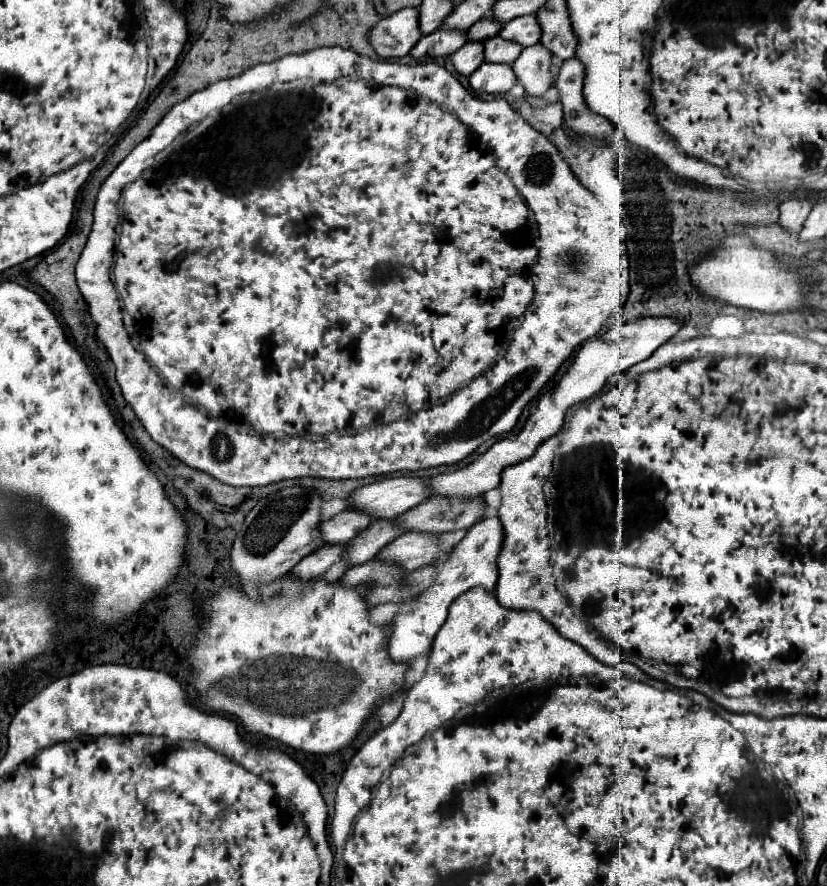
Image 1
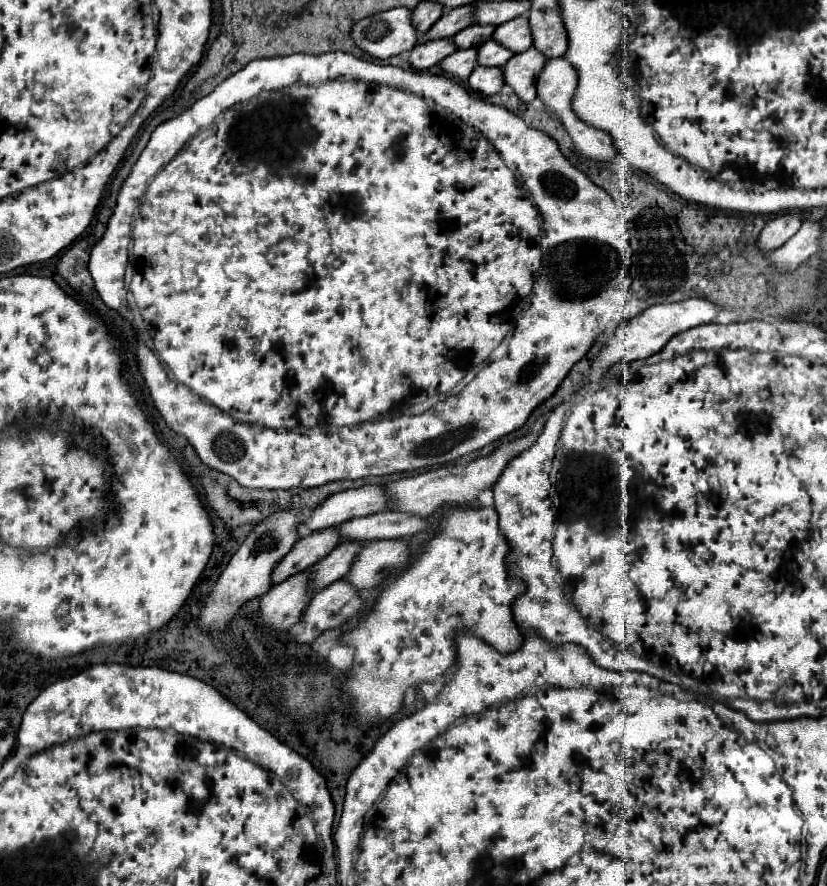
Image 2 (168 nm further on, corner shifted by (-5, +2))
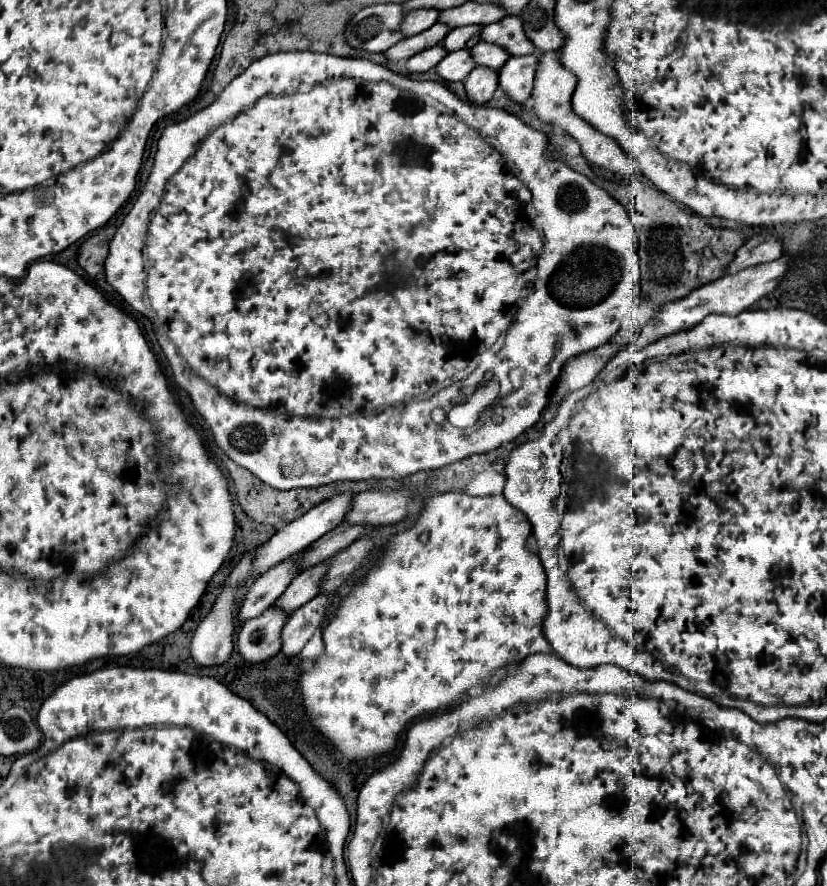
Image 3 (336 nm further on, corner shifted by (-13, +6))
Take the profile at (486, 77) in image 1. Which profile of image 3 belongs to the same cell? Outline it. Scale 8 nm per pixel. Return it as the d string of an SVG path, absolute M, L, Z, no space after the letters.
M476 66L470 72L470 76L464 80L464 88L466 88L466 94L468 94L470 102L486 104L486 102L490 102L494 90L498 88L498 76L490 68Z

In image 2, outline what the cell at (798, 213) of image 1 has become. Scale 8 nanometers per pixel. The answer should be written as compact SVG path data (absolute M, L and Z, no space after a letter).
M792 212L768 220L760 238L758 238L760 250L770 252L770 250L780 248L788 238L792 238L800 230L800 226L802 226L802 220Z

